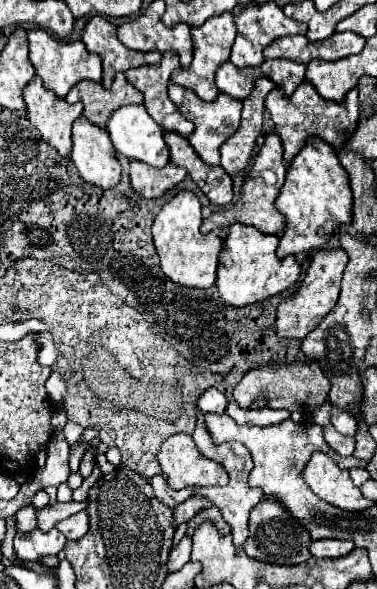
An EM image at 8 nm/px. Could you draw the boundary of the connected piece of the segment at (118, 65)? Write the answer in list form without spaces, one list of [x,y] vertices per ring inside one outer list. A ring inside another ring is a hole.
[[[92,16],[82,32],[82,42],[90,52],[102,58],[102,86],[108,88],[116,72],[126,72],[128,68],[160,64],[160,52],[138,52],[128,50],[116,36],[116,26],[102,16]]]

